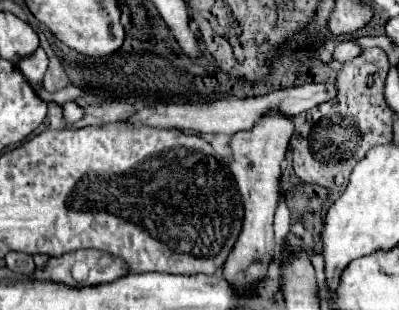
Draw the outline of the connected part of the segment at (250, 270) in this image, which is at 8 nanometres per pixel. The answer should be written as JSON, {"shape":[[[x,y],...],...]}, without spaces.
{"shape":[[[266,112],[252,130],[244,130],[232,136],[230,150],[234,156],[234,162],[230,166],[244,206],[244,220],[242,230],[238,236],[238,242],[234,244],[234,250],[230,252],[226,264],[224,264],[224,276],[238,286],[238,292],[244,294],[250,290],[250,282],[254,278],[262,278],[262,274],[268,274],[268,262],[276,254],[276,240],[274,240],[274,210],[278,204],[278,182],[280,182],[280,166],[286,156],[286,148],[290,142],[290,136],[294,132],[294,122],[290,116],[282,112]]]}

